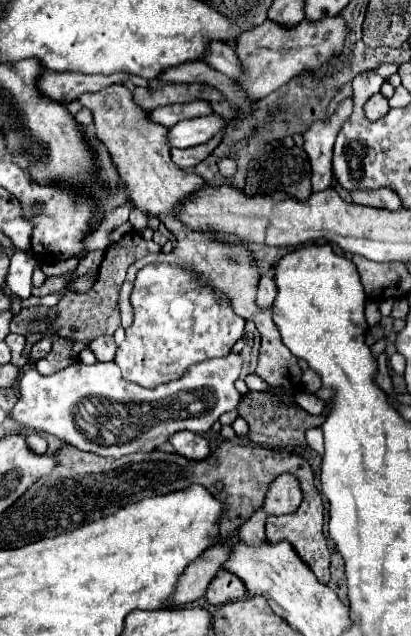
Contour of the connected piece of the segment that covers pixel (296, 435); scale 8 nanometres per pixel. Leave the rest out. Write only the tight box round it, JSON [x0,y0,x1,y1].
[238,392,324,448]

